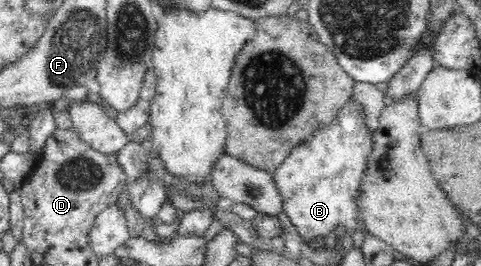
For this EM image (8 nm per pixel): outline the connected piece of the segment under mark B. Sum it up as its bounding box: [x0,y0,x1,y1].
[273,97,374,244]

